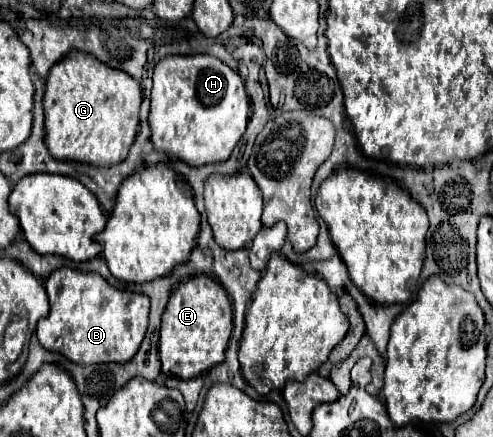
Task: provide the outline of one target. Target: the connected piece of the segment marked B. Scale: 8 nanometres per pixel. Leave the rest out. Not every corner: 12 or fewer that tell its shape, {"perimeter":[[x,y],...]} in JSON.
{"perimeter":[[96,273],[44,283],[44,349],[74,363],[126,363],[150,299]]}

